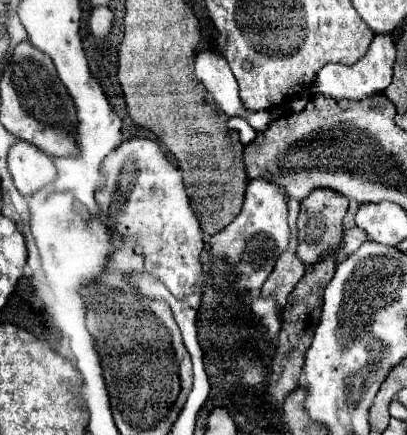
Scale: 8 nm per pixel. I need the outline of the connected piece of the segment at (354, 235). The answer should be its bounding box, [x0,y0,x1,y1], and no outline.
[344,227,366,255]

